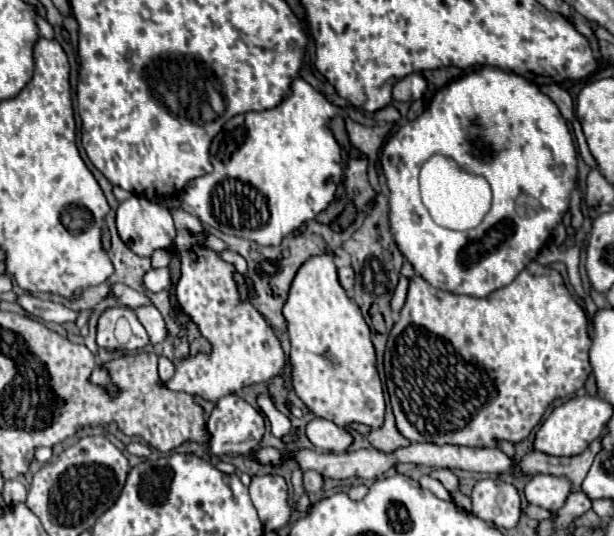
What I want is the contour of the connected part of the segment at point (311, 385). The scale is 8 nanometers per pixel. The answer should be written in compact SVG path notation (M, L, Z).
M314 256L314 260L302 264L284 304L284 318L292 346L292 388L306 408L342 428L352 422L380 428L386 402L376 372L372 334L358 304L340 286L332 256Z

